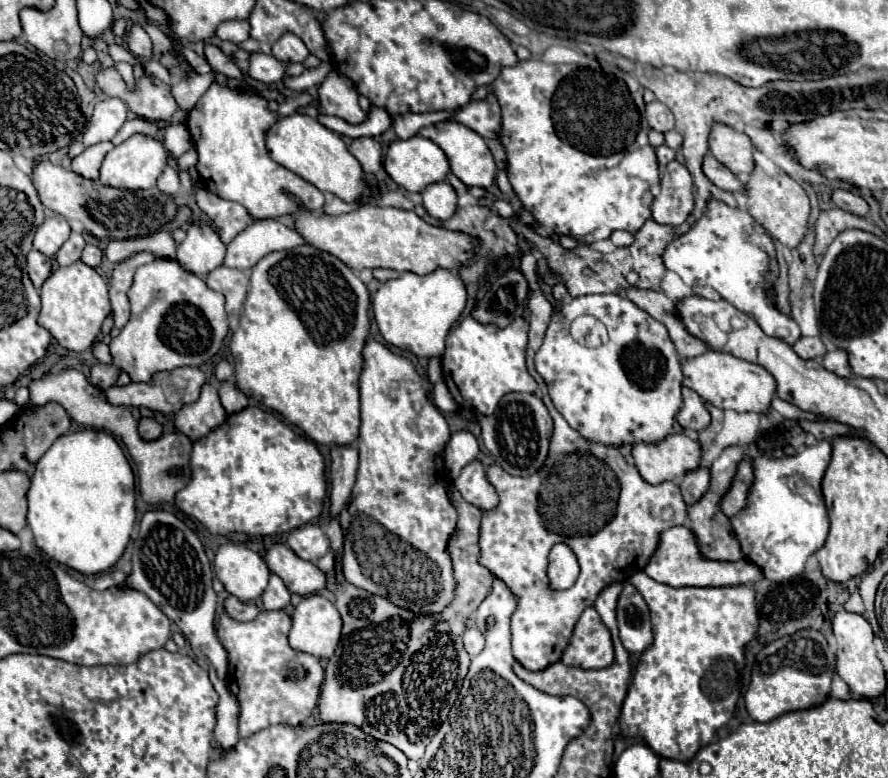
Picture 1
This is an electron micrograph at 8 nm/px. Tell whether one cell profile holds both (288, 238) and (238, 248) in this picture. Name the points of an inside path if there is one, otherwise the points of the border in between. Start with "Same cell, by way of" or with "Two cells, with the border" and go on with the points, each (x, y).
Same cell, by way of (240, 247)

